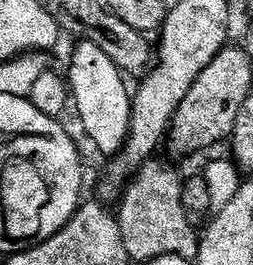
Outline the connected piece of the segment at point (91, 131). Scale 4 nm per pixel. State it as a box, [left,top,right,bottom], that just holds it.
[69,41,132,159]

